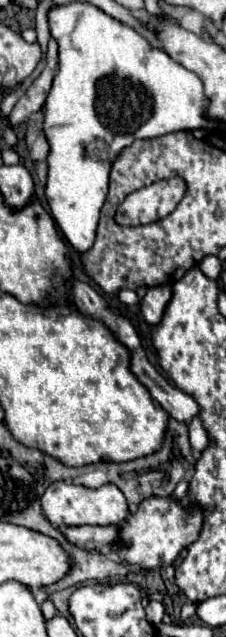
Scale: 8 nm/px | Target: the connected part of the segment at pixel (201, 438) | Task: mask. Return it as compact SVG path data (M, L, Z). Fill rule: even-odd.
M194 417L192 423L188 425L190 429L190 443L192 443L192 449L202 453L204 447L208 447L208 433L204 431L204 425L200 421L200 417Z

